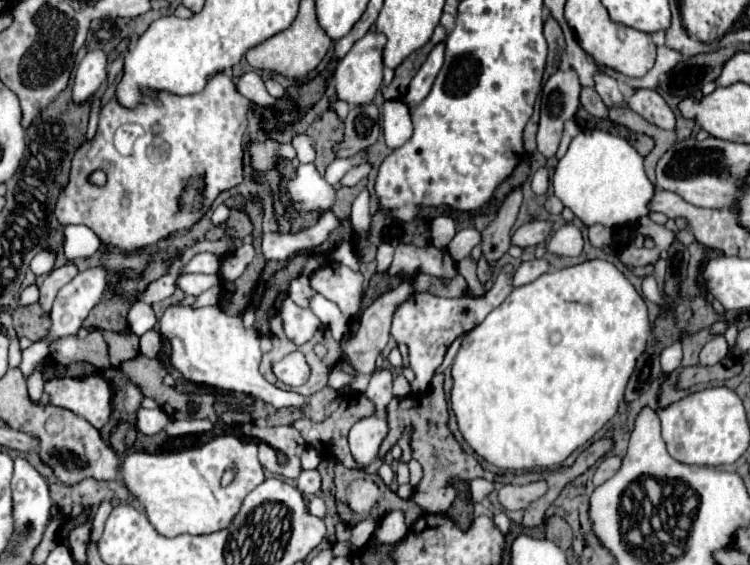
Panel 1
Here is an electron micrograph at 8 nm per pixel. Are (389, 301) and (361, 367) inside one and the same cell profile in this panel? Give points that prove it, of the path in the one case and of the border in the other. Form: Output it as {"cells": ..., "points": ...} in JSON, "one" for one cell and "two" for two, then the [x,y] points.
{"cells":"one","points":[[365,358]]}

